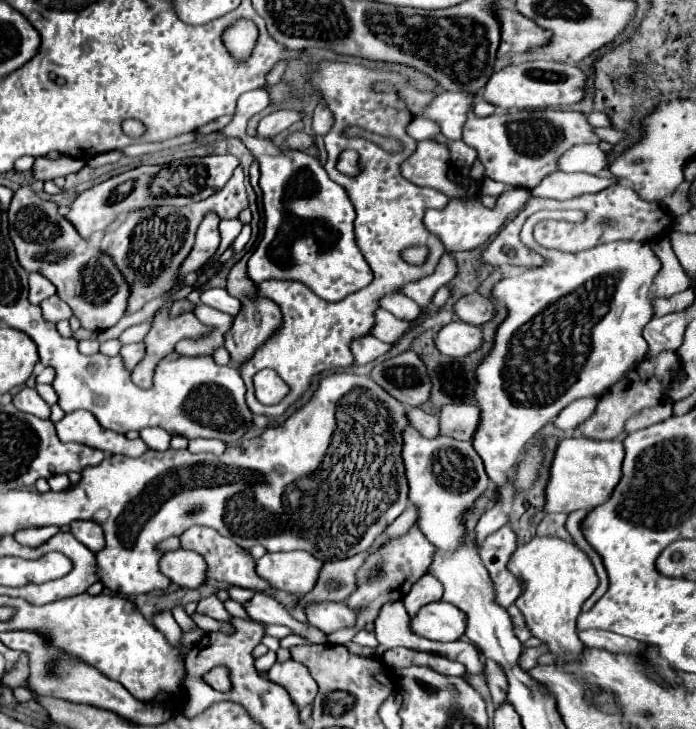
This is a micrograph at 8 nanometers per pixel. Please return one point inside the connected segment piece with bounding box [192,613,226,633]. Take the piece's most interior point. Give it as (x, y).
(206, 623)

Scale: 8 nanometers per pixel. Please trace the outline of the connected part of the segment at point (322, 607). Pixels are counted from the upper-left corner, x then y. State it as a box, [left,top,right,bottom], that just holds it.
[304,603,356,633]

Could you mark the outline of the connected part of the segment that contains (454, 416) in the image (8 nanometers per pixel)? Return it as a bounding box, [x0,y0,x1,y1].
[438,405,480,441]

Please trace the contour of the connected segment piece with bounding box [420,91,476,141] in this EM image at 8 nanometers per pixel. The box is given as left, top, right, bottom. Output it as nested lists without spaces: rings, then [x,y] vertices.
[[[442,93],[438,95],[432,105],[420,115],[420,117],[430,117],[440,123],[442,135],[450,141],[462,139],[462,127],[464,121],[468,119],[468,109],[474,105],[476,95],[472,93]]]

